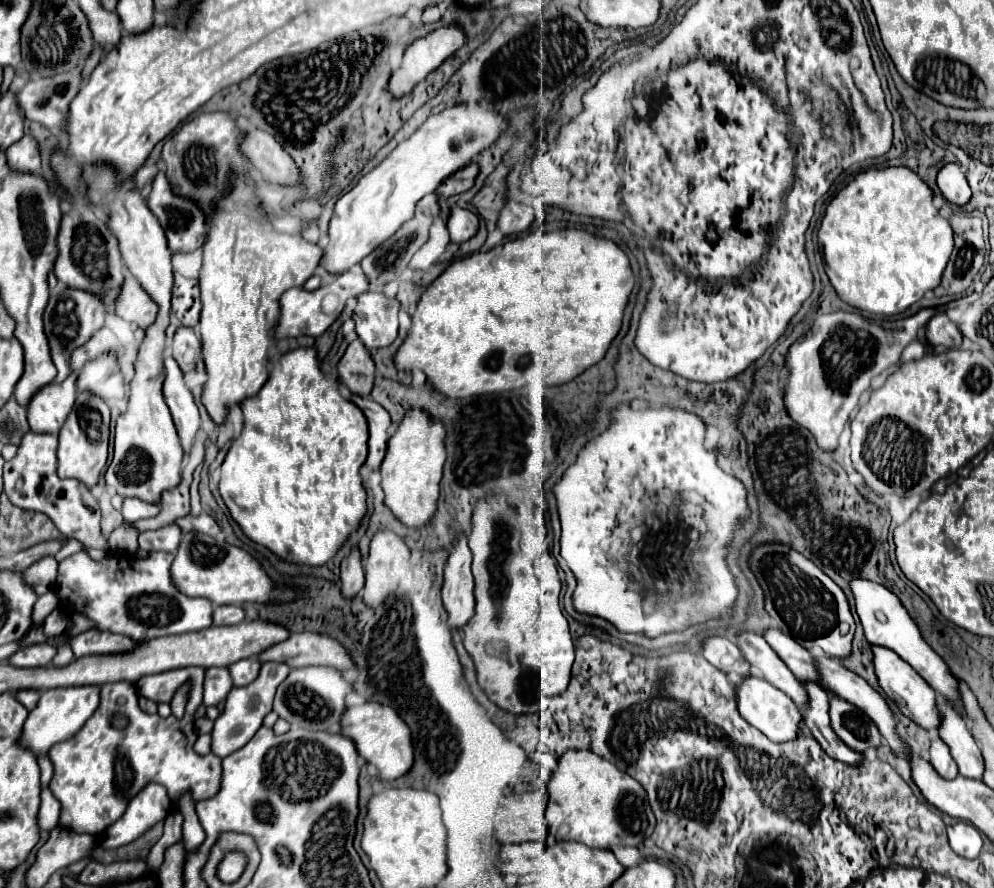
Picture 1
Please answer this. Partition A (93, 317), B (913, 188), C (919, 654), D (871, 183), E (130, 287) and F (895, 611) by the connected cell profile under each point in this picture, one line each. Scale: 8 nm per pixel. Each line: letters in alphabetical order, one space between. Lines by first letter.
A
B D
C F
E

